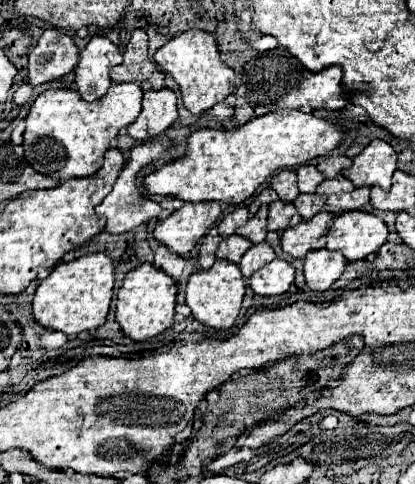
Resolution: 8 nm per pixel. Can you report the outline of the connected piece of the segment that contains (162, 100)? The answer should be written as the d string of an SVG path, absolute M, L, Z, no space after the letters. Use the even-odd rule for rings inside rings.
M142 83L140 87L144 91L142 113L128 127L128 135L136 141L146 141L164 133L178 119L178 111L176 95L172 89L164 87L160 91L154 91L150 83Z

